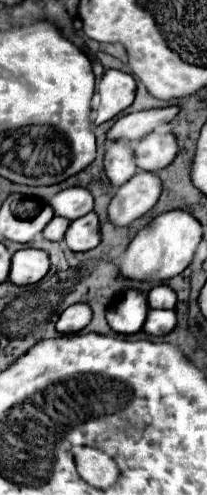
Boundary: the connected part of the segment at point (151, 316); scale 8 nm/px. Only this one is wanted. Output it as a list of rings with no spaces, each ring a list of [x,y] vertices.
[[[150,309],[148,311],[148,319],[144,323],[144,331],[148,335],[160,337],[170,333],[176,327],[176,313],[174,311],[166,311],[166,309]]]

